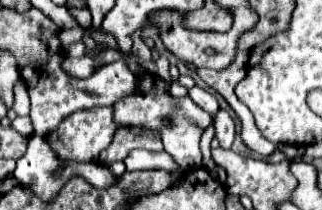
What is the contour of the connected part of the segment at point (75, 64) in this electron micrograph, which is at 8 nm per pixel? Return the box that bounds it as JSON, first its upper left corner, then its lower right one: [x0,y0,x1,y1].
[62,57,96,79]

